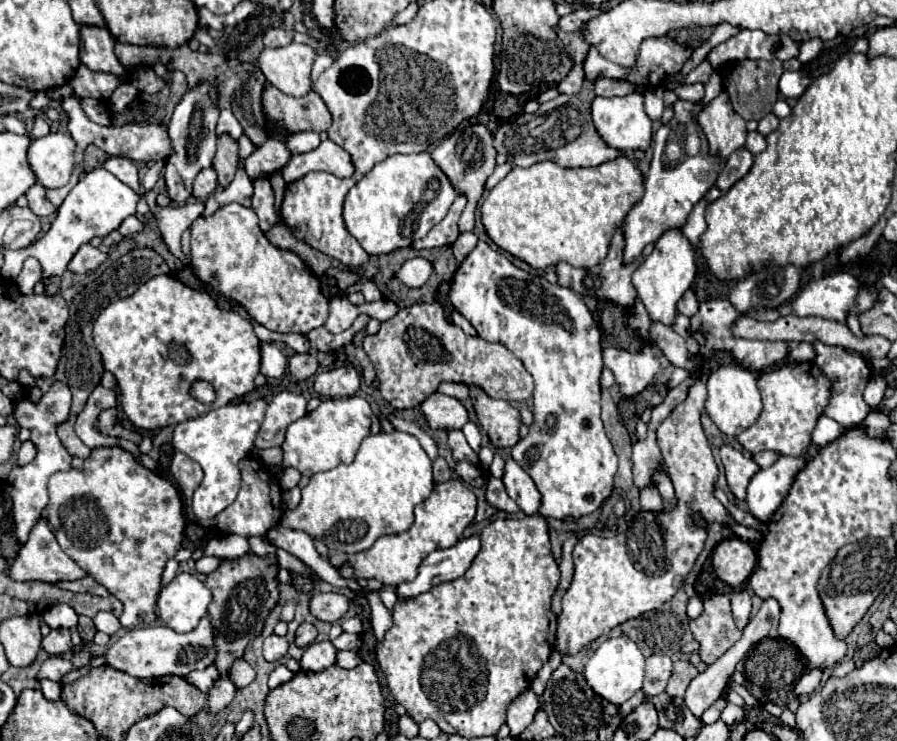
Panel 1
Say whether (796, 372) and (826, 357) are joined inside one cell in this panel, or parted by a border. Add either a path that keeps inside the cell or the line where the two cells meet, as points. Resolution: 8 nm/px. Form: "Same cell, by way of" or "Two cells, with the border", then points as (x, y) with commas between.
Two cells, with the border (814, 362), (831, 381), (831, 398), (829, 399), (829, 404), (825, 407), (824, 414)

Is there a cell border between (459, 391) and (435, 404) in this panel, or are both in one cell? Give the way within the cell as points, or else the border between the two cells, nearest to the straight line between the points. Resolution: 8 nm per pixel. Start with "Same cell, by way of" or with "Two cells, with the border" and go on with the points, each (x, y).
Two cells, with the border (437, 391), (445, 395), (450, 395), (451, 397), (454, 397), (455, 399), (458, 399), (460, 402), (462, 402)

